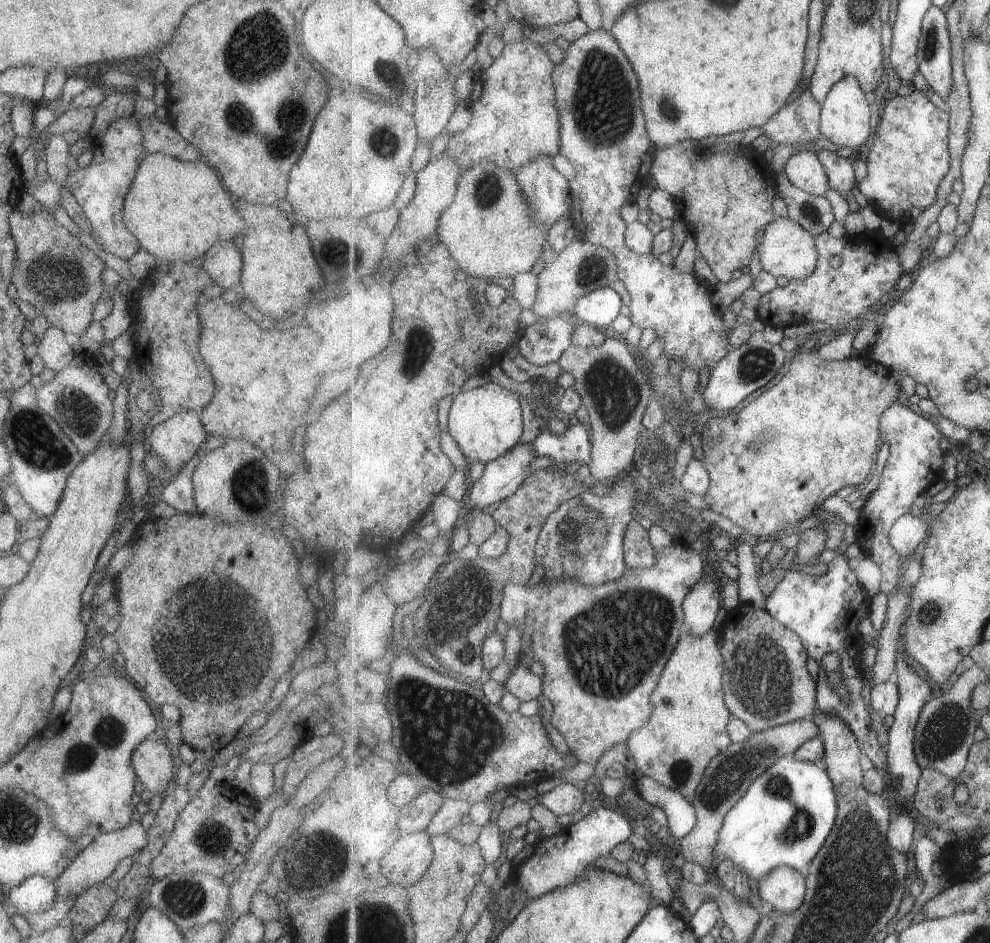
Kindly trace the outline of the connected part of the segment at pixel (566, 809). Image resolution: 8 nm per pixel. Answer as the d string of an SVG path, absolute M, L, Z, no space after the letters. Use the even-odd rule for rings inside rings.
M563 780L557 782L550 791L541 794L539 802L559 816L577 812L583 806L585 796L580 784Z

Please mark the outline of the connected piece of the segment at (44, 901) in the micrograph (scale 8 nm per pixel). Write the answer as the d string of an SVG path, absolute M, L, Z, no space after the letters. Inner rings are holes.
M31 875L17 886L10 886L6 897L20 915L40 913L55 906L56 887L41 875Z

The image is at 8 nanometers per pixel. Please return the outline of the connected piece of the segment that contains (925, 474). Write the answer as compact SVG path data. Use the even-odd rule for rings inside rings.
M896 402L881 415L881 441L887 442L890 455L881 475L880 485L870 494L864 504L857 524L857 541L863 546L865 554L875 560L883 570L883 580L887 584L899 584L904 558L891 543L890 531L899 518L910 514L913 502L927 493L936 482L943 480L943 454L941 450L941 430L925 416L913 412L909 405Z

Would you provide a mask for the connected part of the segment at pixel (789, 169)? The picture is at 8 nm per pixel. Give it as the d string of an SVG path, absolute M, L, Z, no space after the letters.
M799 151L785 164L783 170L796 188L809 194L825 197L830 189L830 180L822 160L817 152Z

